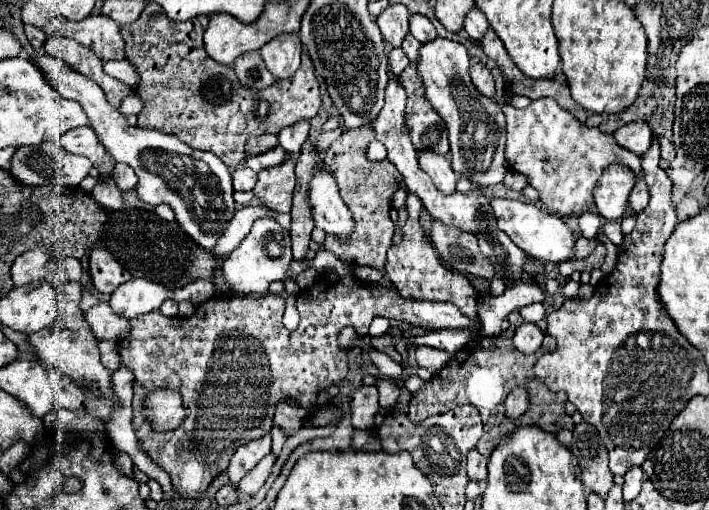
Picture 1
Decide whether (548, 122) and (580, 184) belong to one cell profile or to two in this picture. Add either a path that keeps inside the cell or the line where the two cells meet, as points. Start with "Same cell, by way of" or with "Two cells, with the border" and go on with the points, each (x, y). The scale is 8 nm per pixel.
Same cell, by way of (562, 150)

